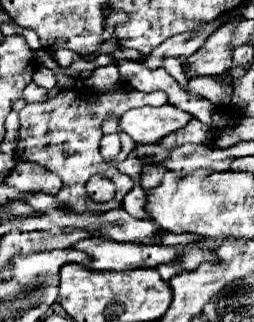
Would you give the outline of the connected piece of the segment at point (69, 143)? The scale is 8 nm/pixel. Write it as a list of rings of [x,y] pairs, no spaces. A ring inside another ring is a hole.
[[[118,88],[104,94],[92,94],[90,98],[84,98],[84,94],[76,90],[62,90],[56,98],[46,100],[42,104],[26,104],[20,112],[20,138],[16,148],[18,160],[28,160],[34,164],[40,164],[48,168],[50,172],[58,174],[64,182],[64,188],[54,196],[60,204],[66,204],[74,212],[108,212],[112,208],[118,208],[124,200],[124,196],[132,190],[134,180],[122,172],[118,172],[112,166],[104,164],[104,158],[100,156],[100,138],[102,124],[106,118],[114,116],[120,118],[126,110],[134,106],[146,106],[146,104],[166,104],[168,96],[164,92],[134,92],[134,88]],[[100,174],[104,178],[110,178],[116,184],[116,196],[110,202],[98,204],[88,198],[84,184],[94,176]]]

